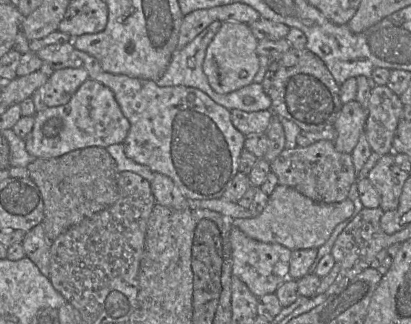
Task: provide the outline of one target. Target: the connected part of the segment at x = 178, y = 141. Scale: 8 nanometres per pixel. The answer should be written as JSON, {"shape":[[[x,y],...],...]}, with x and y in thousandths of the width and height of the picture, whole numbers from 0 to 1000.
{"shape":[[[173,130],[107,145],[97,151],[88,167],[109,198],[112,219],[134,219],[158,210],[202,210],[212,219],[217,241],[263,269],[275,284],[299,355],[311,367],[316,383],[314,407],[304,426],[304,435],[299,438],[304,475],[311,488],[336,506],[360,515],[375,534],[392,534],[418,552],[418,559],[440,590],[445,605],[450,605],[460,620],[543,611],[543,602],[560,574],[567,549],[582,531],[584,478],[589,463],[594,460],[594,441],[599,426],[599,420],[589,414],[579,398],[574,398],[574,392],[567,386],[562,370],[562,349],[555,336],[521,315],[501,287],[479,272],[455,265],[387,265],[380,253],[367,247],[316,238],[297,228],[265,225],[248,210],[236,182],[231,182],[214,164],[185,151]]]}

